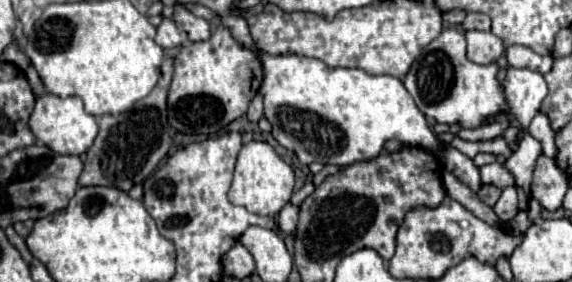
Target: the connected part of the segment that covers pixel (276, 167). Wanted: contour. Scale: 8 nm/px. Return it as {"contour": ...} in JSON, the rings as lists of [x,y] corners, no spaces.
{"contour":[[[249,141],[241,147],[235,177],[229,189],[229,201],[233,205],[243,205],[247,211],[257,215],[277,215],[285,203],[289,203],[295,187],[295,171],[289,163],[285,163],[275,149],[265,141]]]}

